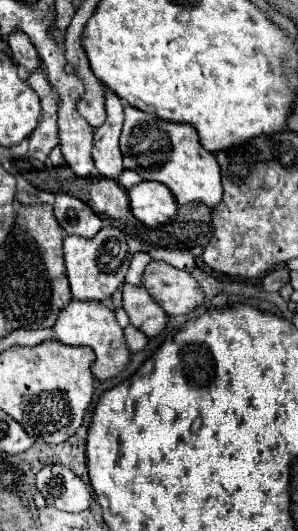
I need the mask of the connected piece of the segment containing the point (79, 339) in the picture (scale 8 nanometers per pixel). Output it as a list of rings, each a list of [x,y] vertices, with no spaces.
[[[72,300],[70,304],[66,304],[60,314],[58,320],[52,326],[54,336],[58,342],[62,344],[74,344],[74,346],[90,346],[96,354],[96,360],[92,362],[92,374],[98,380],[108,380],[114,378],[118,372],[124,370],[124,366],[128,364],[130,352],[126,348],[124,342],[124,334],[122,328],[118,326],[114,312],[106,306],[102,306],[100,302],[88,302],[88,300]]]

